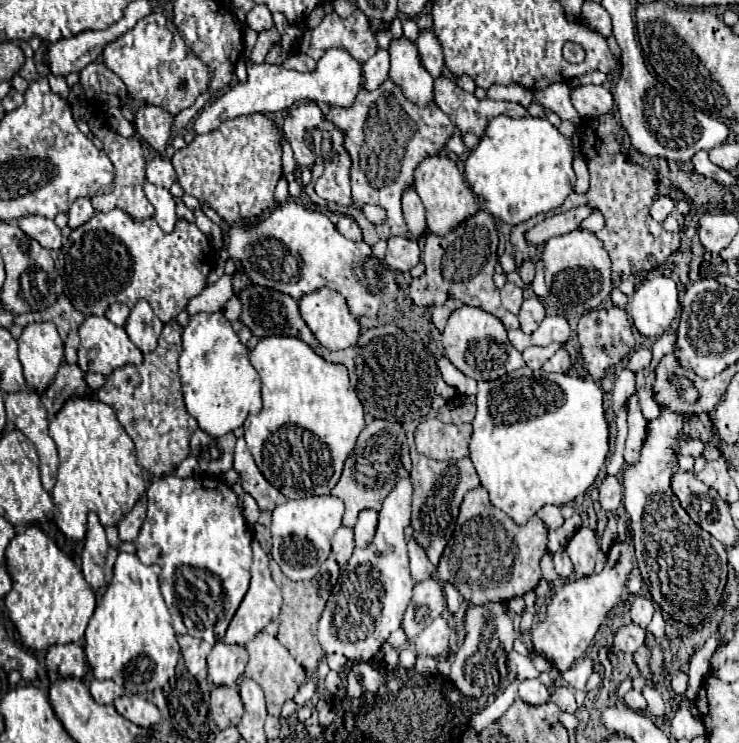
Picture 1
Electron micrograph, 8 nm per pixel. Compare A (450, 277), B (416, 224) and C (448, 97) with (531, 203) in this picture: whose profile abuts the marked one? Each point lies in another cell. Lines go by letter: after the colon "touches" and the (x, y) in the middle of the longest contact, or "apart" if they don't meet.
A: touches (489, 214)
B: apart
C: touches (501, 114)

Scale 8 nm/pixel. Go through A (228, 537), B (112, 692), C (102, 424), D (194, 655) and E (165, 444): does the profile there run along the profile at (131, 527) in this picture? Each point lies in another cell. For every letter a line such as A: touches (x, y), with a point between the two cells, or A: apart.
A: touches (143, 519)
B: apart
C: touches (130, 510)
D: apart
E: apart

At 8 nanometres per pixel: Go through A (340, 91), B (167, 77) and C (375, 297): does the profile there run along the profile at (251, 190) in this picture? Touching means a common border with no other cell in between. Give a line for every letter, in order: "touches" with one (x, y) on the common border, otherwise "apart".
A: touches (232, 118)
B: apart
C: touches (243, 221)

